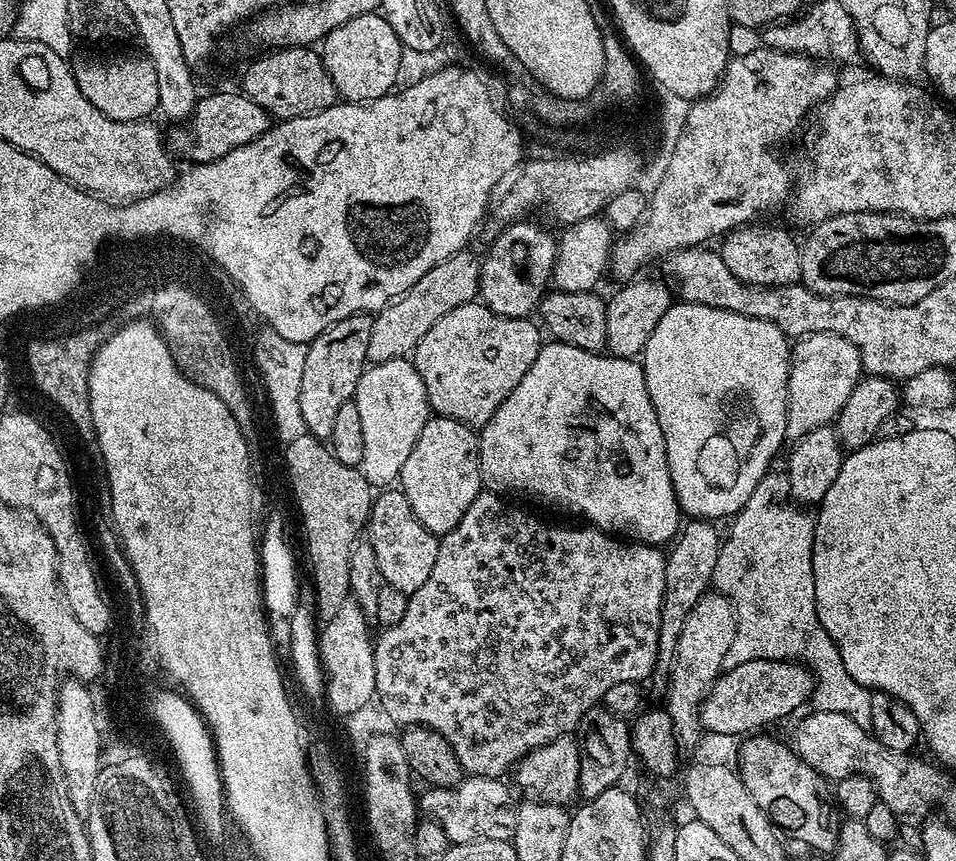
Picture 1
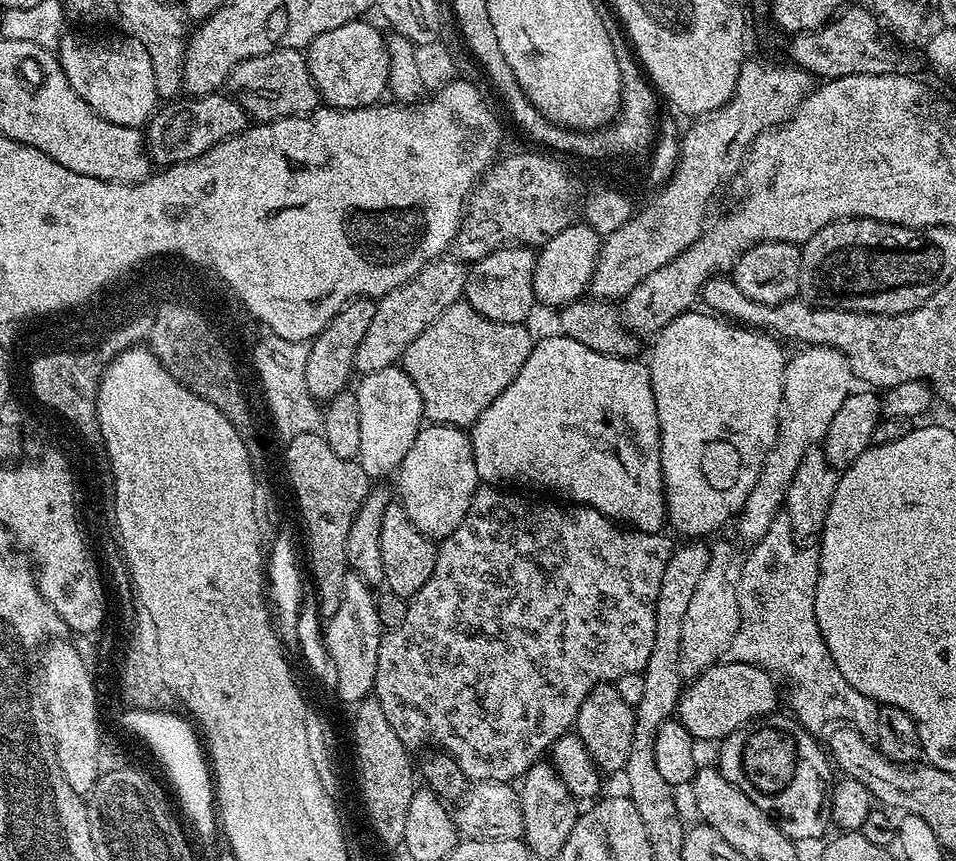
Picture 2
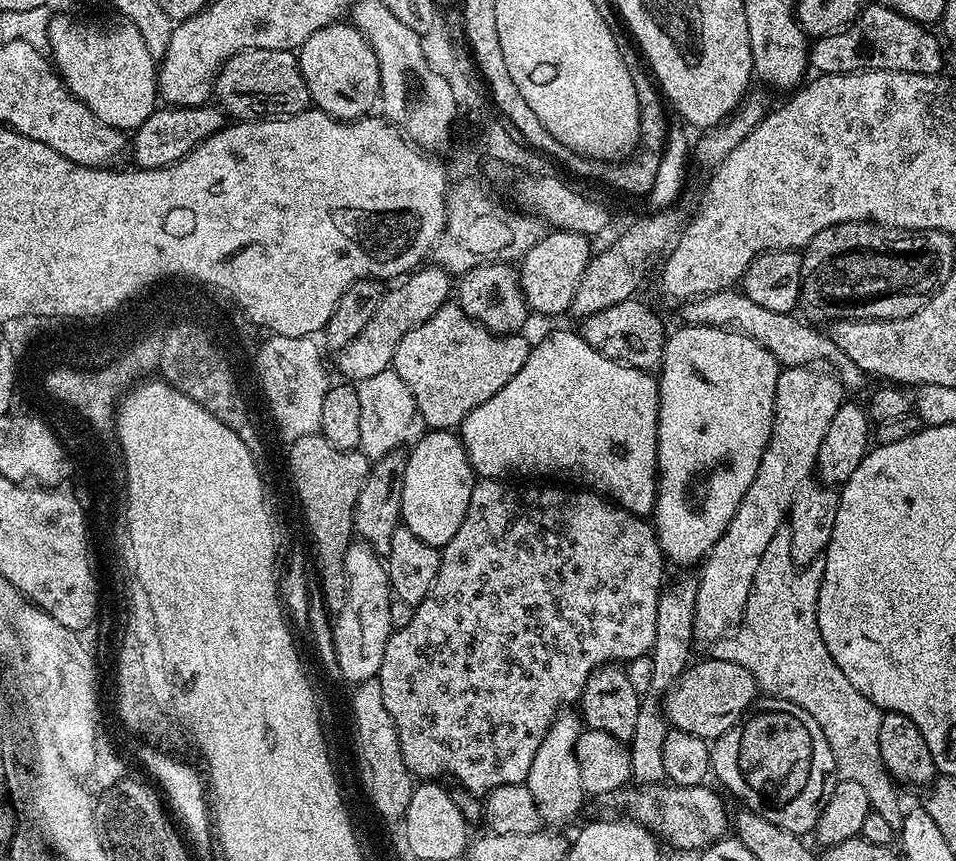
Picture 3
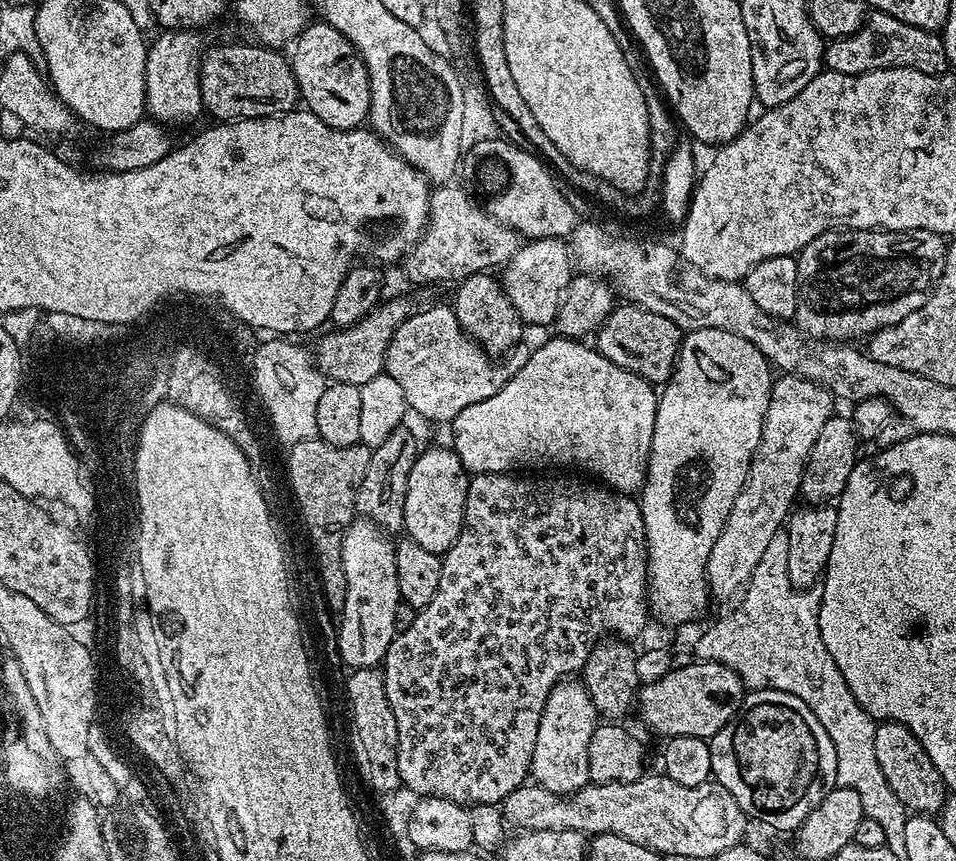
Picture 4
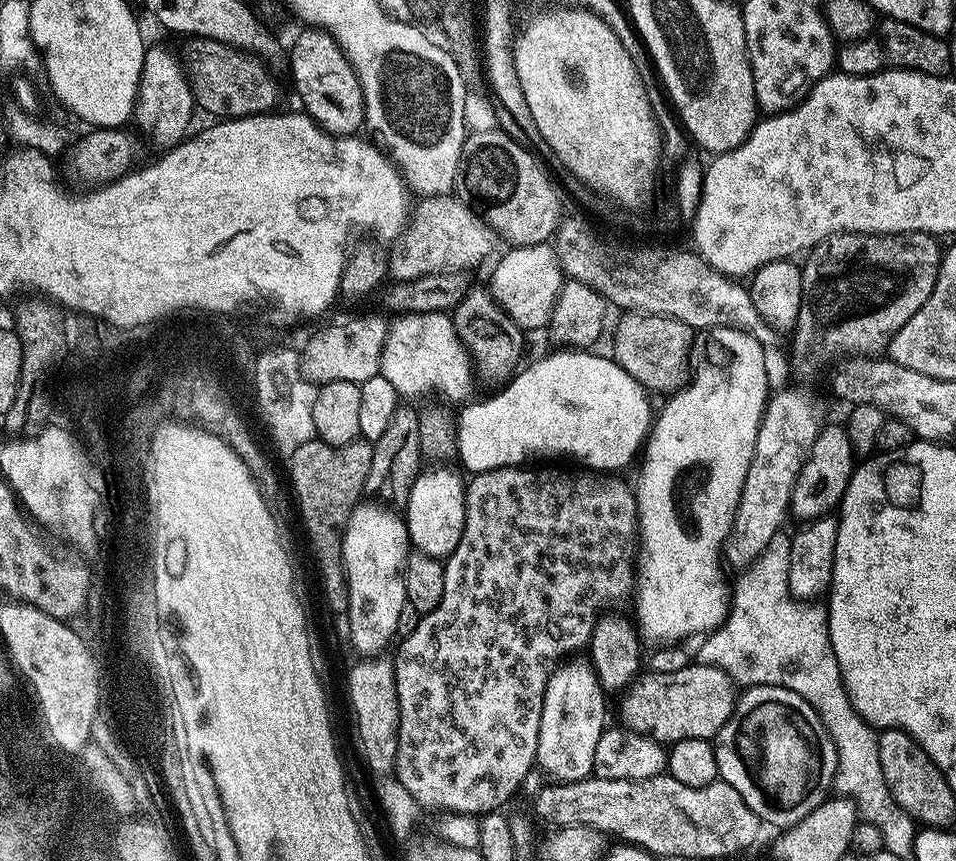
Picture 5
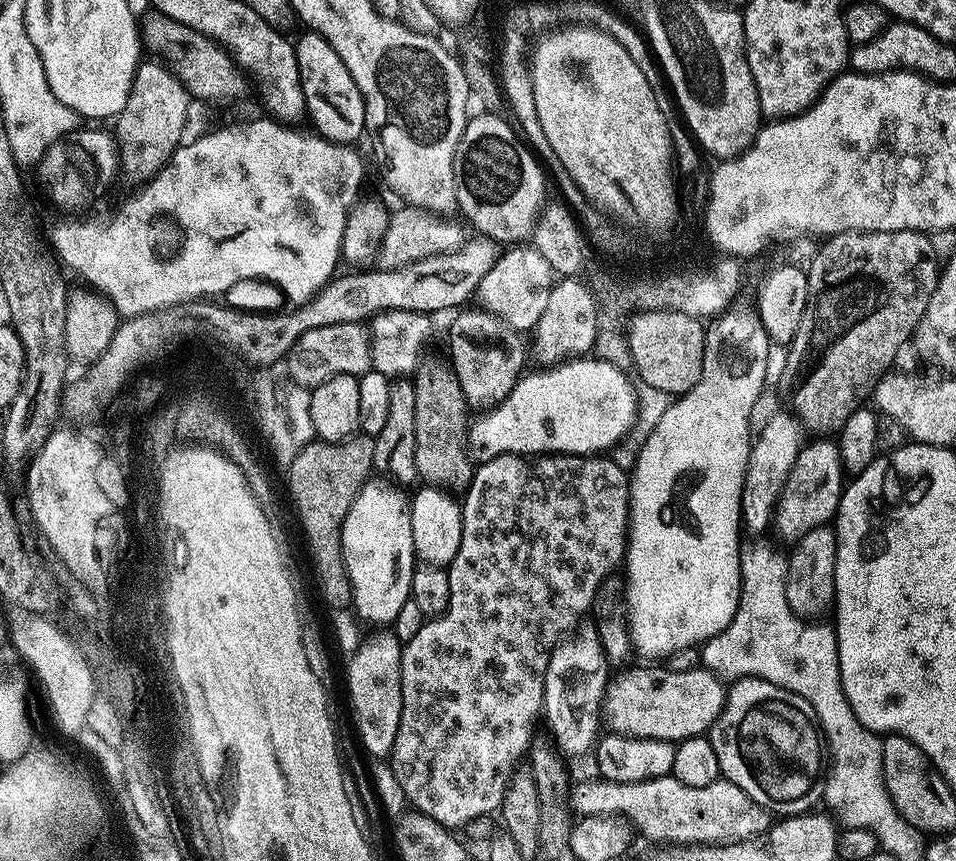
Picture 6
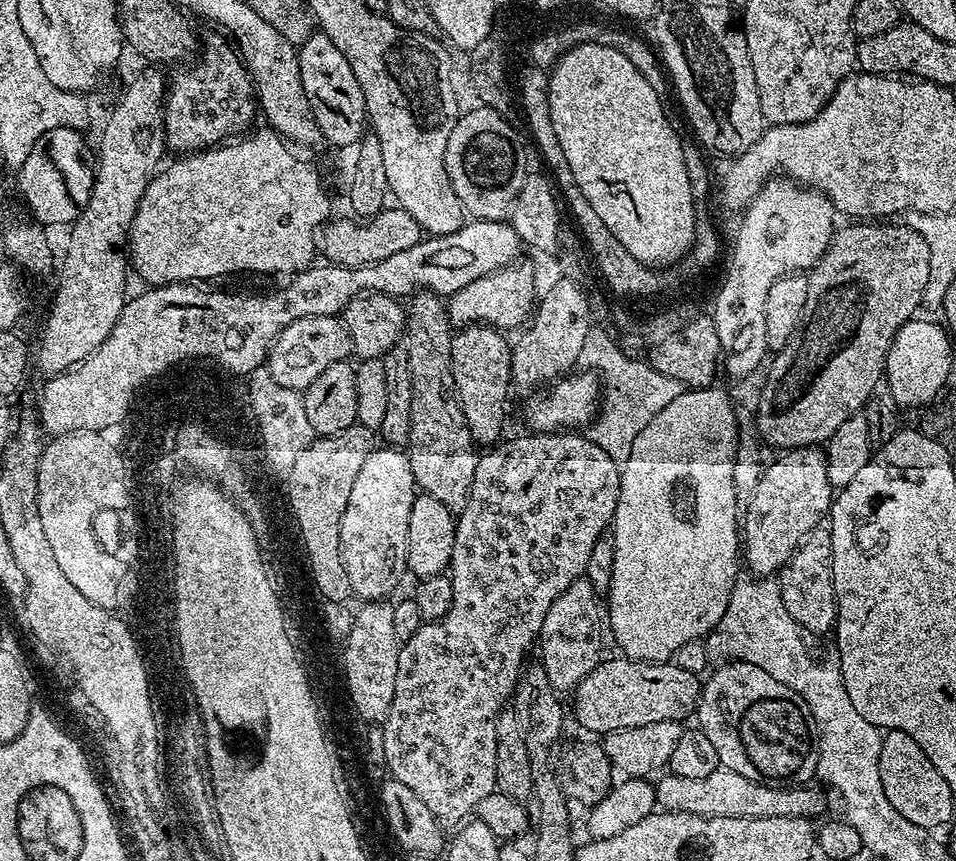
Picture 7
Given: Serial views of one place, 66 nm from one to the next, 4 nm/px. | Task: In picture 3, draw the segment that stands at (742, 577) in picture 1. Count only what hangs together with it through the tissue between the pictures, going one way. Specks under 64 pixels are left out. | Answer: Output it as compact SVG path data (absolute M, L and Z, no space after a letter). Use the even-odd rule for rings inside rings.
M786 526L780 528L770 538L762 562L758 562L738 627L711 645L710 656L750 670L761 693L802 706L822 726L822 734L826 734L826 742L830 742L836 759L839 779L862 786L870 800L870 810L880 814L896 830L902 823L904 808L900 806L897 785L884 769L878 750L878 730L882 730L884 713L870 698L854 690L850 678L838 670L838 662L830 658L830 650L822 642L816 603L823 577L823 563L798 567L794 558L790 558L790 530Z

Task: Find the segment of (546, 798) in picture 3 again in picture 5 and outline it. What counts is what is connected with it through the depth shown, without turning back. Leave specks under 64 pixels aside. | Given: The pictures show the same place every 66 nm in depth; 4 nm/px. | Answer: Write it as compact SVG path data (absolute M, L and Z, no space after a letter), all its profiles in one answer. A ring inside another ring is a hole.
M587 659L584 660L572 660L569 664L561 663L556 666L561 666L561 668L553 667L542 702L542 718L538 730L536 759L539 767L546 768L554 776L560 776L556 778L564 782L582 780L593 775L594 749L598 747L598 738L604 733L606 727L606 721L604 721L604 697L606 697L606 692L600 686L593 665Z

